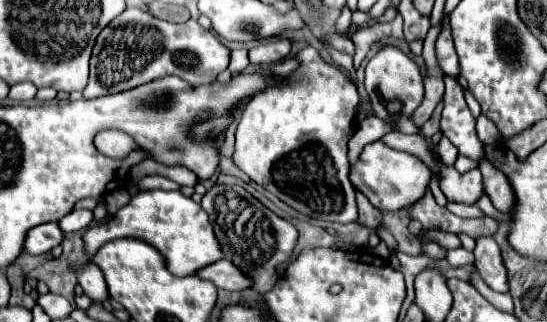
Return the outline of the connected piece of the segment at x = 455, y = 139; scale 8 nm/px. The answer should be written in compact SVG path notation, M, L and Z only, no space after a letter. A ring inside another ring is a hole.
M450 75L444 77L444 83L446 83L446 93L444 93L443 97L444 107L440 119L441 132L458 147L460 155L466 155L466 157L470 157L470 159L474 159L474 161L482 161L482 159L486 157L484 143L482 143L482 141L478 139L478 135L476 135L476 127L474 127L474 125L476 125L476 119L472 117L472 113L470 113L466 101L464 101L464 91L462 91L460 83L458 83L456 79L452 79Z

